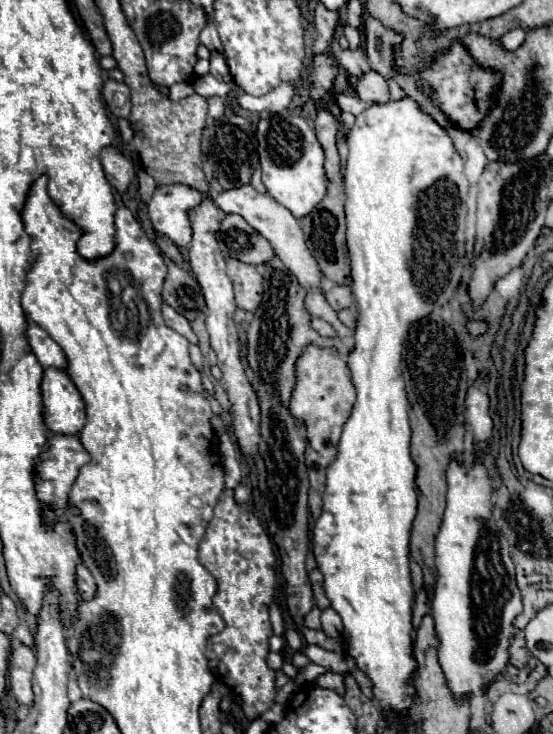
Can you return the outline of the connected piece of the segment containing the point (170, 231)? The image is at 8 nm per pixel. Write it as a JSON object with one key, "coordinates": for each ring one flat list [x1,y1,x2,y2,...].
{"coordinates":[[172,185,158,189,148,203,150,221,158,235,168,237,176,247,186,248,192,239,192,227,188,211,204,199,196,189,184,185]]}

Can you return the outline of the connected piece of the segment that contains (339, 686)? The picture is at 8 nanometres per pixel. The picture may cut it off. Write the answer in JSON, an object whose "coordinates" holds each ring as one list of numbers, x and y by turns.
{"coordinates":[[336,673,320,675,320,679,316,679,316,685,324,687,324,689,334,689,336,693,344,695,344,677,342,675,336,675]]}

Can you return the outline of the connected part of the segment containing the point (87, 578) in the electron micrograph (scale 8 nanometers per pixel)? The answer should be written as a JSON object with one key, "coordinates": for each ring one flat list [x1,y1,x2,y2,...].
{"coordinates":[[84,565,78,567,78,589,86,601,90,601,96,595,96,581]]}

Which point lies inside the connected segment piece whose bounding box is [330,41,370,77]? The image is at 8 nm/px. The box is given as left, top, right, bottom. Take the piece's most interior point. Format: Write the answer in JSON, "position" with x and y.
{"position":[355,62]}

